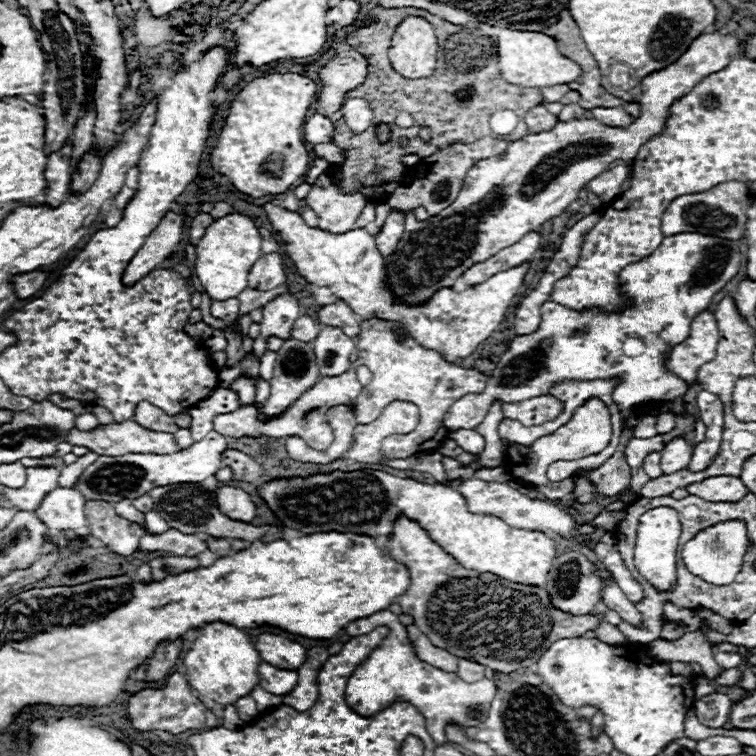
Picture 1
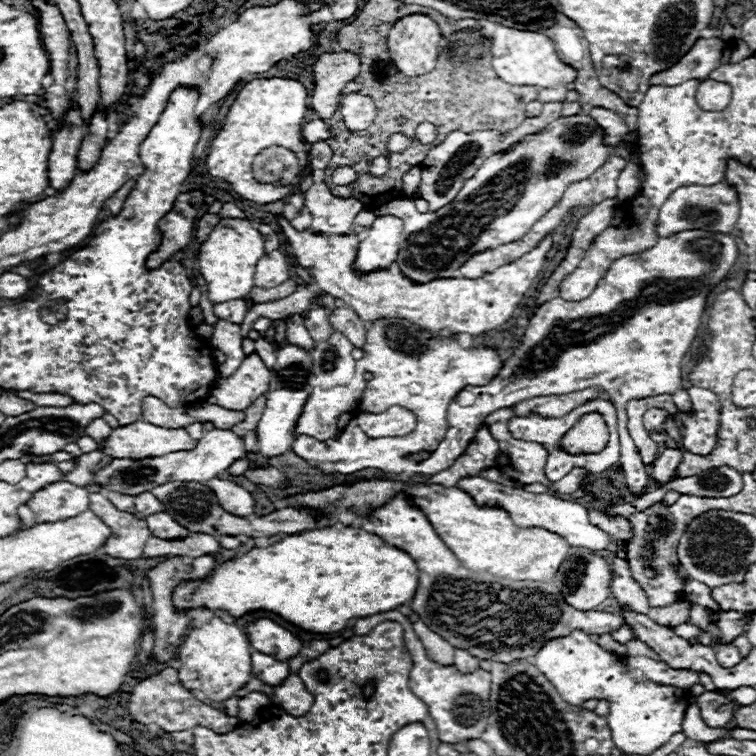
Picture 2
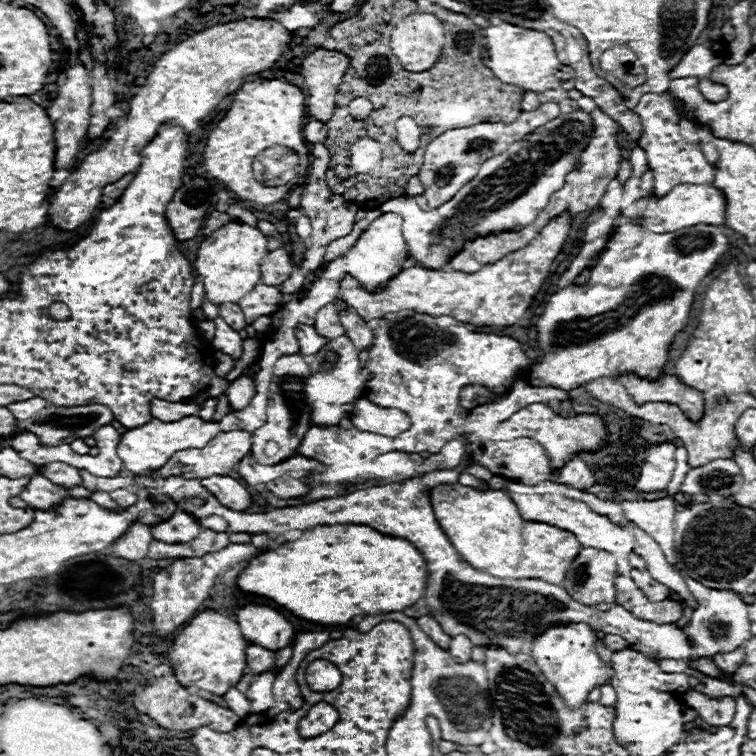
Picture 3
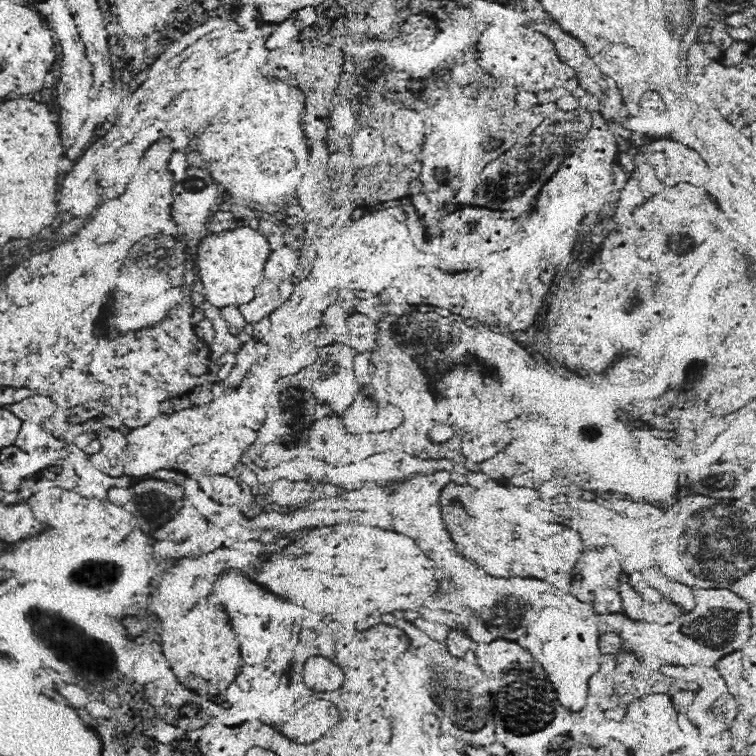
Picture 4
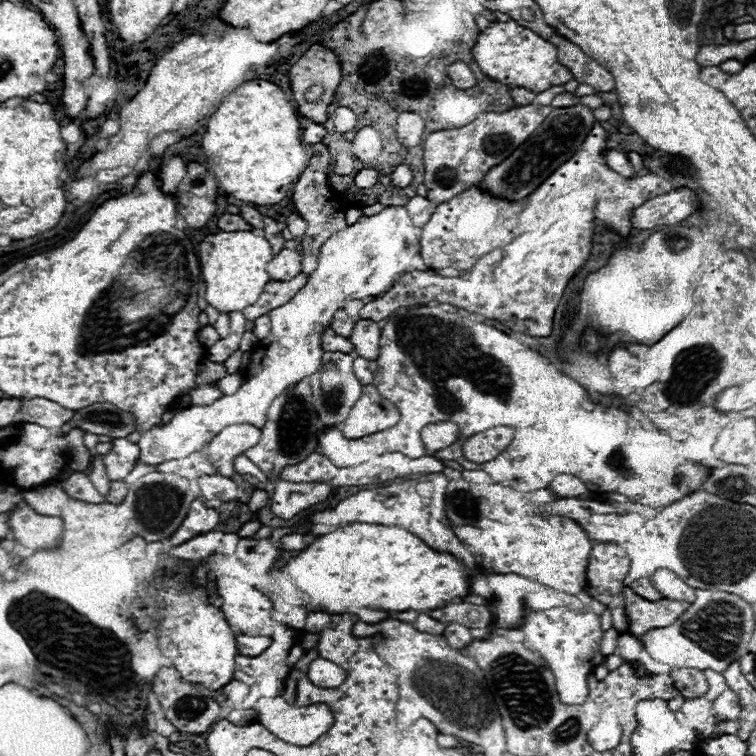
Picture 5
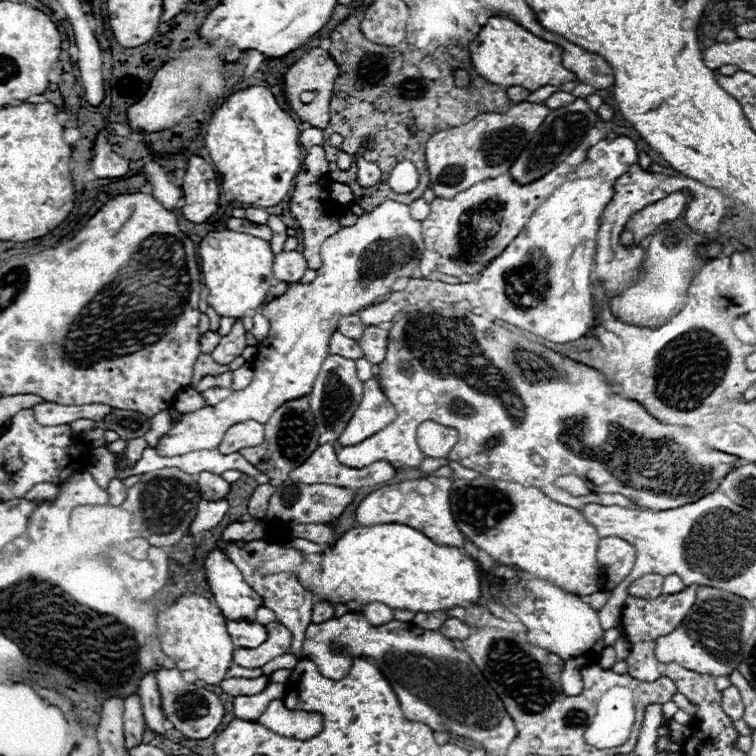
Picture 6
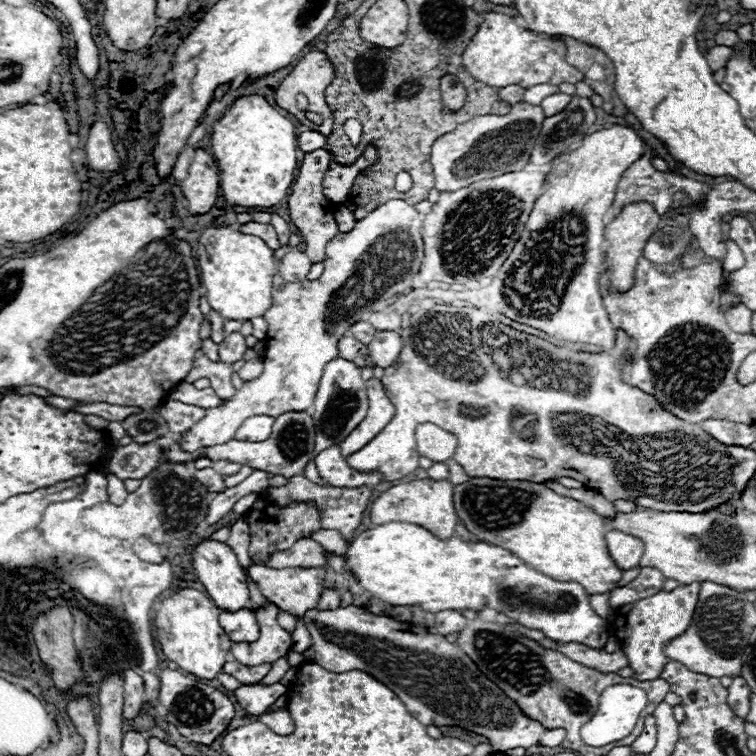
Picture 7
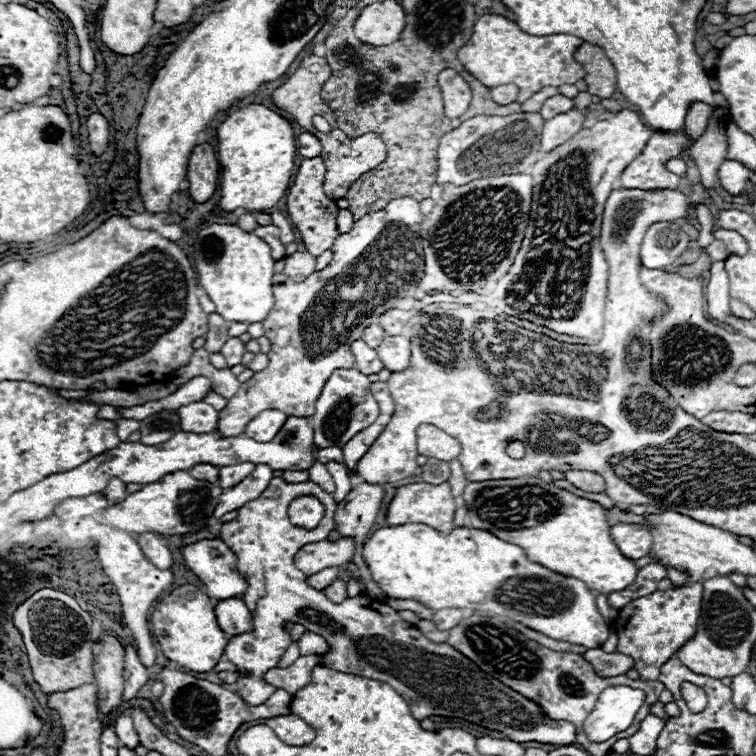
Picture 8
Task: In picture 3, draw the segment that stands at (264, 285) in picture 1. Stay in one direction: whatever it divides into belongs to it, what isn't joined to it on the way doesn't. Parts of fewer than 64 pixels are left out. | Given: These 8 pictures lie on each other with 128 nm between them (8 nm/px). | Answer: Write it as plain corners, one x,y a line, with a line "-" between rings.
276,248
272,252
268,252
268,256
264,256
262,264
260,264
260,284
268,284
268,286
280,286
284,280
288,280
288,276
292,274
292,270
296,268
296,264
292,262
290,254
284,248

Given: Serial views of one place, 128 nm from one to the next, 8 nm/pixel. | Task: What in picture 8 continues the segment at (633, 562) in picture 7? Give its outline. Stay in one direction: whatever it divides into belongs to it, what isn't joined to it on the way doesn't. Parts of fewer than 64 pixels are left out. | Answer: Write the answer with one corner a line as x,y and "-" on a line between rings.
630,522
614,524
610,534
616,540
618,548
622,550
622,554
632,560
646,556
652,548
652,534
646,528
640,528
636,524
630,524

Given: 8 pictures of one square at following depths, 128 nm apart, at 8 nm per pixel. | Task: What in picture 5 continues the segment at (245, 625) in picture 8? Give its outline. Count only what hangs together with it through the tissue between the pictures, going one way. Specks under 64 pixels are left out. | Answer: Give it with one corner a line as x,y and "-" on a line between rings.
236,634
236,644
240,654
244,656
258,656
270,646
268,636
246,636
246,634

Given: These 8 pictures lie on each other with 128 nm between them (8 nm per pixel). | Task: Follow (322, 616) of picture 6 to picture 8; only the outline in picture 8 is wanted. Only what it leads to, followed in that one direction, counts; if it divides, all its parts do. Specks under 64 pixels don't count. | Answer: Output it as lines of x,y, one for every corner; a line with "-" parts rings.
336,580
332,582
330,586
324,588
324,594
332,600
332,602
342,602
348,598
348,592
346,592
346,582
344,580

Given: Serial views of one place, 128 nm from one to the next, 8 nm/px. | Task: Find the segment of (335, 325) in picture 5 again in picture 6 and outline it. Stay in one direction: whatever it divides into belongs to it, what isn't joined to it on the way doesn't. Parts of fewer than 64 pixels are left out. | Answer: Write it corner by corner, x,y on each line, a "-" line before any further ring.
344,316
340,320
340,326
338,326
338,330
352,340
360,340
360,336
364,334
364,328
366,326
362,324
362,320
358,316

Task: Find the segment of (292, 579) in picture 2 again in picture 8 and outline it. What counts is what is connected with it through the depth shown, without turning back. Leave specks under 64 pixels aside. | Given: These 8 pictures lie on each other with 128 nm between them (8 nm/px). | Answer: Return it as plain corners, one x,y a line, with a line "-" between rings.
402,524
380,528
364,544
364,560
372,572
372,580
384,590
390,598
416,600
432,610
436,608
470,608
470,610
488,610
498,616
506,616
514,622
520,622
536,632
542,632
554,640
564,640
570,644
580,644
586,648
600,648
608,636
610,626
616,620
608,620
598,612
594,592
576,578
556,574
542,564
530,562
524,556
524,550
516,544
508,544
490,532
480,528
454,528
450,534
442,534
426,524

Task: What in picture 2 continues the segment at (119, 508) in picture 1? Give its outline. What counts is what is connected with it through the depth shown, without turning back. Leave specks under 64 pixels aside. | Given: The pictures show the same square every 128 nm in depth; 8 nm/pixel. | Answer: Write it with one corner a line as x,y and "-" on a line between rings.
104,492
104,496
108,496
108,500
112,500
112,504
120,510
126,512
134,512
134,496
126,496
120,492

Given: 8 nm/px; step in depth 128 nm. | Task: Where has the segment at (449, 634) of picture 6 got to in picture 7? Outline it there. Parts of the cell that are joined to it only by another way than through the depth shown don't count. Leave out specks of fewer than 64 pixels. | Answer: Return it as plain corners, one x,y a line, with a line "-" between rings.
442,610
442,612
438,612
436,614
436,624
434,624
434,628
436,628
436,632
438,634
456,634
456,632
460,632
464,626
468,624
468,618
464,618
462,616
462,612
458,612
458,610

